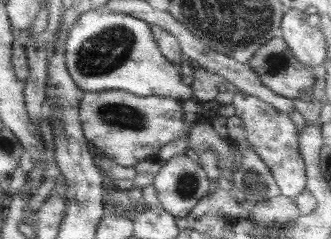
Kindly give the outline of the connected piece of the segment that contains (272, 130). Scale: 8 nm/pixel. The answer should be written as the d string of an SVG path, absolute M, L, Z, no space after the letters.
M235 92L231 104L234 114L241 120L244 137L248 148L253 147L254 153L268 167L279 194L294 200L305 188L305 168L299 154L296 127L288 118L288 114L280 113L272 105L262 103L255 96Z

